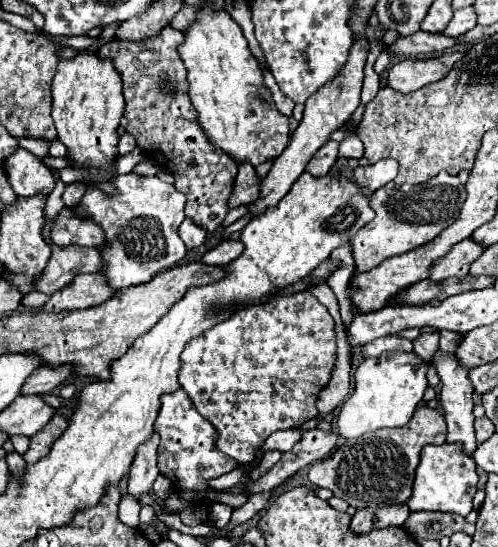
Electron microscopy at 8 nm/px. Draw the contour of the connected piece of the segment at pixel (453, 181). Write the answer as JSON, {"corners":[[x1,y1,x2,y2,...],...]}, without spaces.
{"corners":[[439,172,433,180,421,186,397,186,395,182,385,184,385,188,373,192,369,198,369,204,375,210,375,218,351,238,355,270,367,272,389,256,397,256,431,242,435,236,439,236,439,232,443,232,451,222,457,220,463,200,463,184,457,176,451,176,447,172]]}

